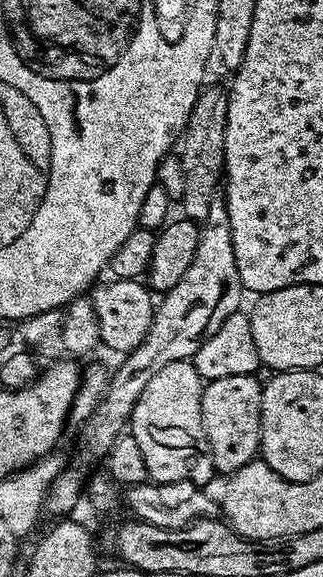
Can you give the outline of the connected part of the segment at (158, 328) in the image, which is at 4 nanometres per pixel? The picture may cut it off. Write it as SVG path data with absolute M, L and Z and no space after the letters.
M217 192L214 200L210 200L210 208L199 227L198 248L194 252L190 268L186 268L186 276L182 276L182 280L178 280L174 288L166 291L161 302L159 299L152 315L150 332L146 332L146 340L138 344L138 348L134 348L121 361L124 363L114 370L108 390L96 405L96 411L79 427L80 458L84 462L107 456L110 448L125 433L134 404L138 396L142 396L142 388L150 384L150 376L154 376L158 368L166 368L166 364L171 362L195 359L198 348L202 348L205 340L214 336L214 332L222 328L226 319L241 309L242 287L234 260L230 212L223 193Z

